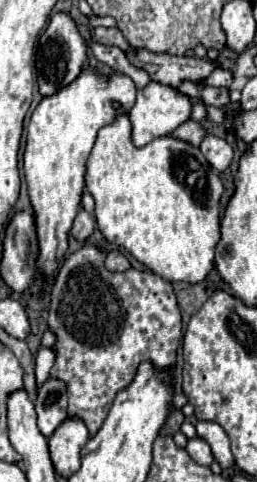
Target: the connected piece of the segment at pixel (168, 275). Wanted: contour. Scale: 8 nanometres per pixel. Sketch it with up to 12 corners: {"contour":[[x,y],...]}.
{"contour":[[123,113],[85,187],[109,243],[201,283],[223,183],[197,147],[139,149]]}

